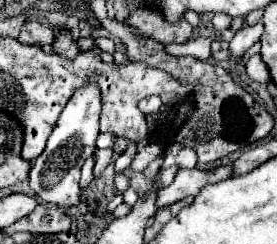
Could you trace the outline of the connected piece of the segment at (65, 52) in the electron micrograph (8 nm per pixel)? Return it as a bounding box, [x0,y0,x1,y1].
[51,29,79,59]

